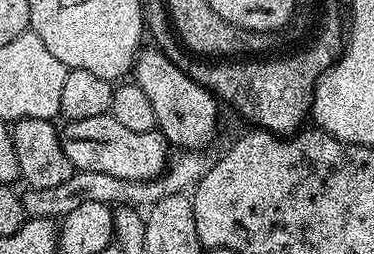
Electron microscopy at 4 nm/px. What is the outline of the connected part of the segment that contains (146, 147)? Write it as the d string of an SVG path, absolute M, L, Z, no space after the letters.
M111 113L66 122L61 127L60 137L64 156L68 156L75 171L108 172L108 176L120 176L120 180L151 182L153 178L161 178L172 157L172 147L161 130L155 128L148 132L132 132Z

